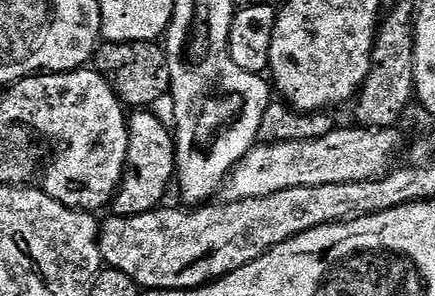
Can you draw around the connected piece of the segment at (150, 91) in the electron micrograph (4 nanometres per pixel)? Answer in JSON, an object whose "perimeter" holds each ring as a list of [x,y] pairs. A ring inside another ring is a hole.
{"perimeter":[[[104,42],[93,56],[93,67],[105,77],[105,81],[113,89],[119,102],[131,109],[154,108],[156,106],[154,103],[158,99],[166,100],[171,90],[167,53],[158,42]]]}

